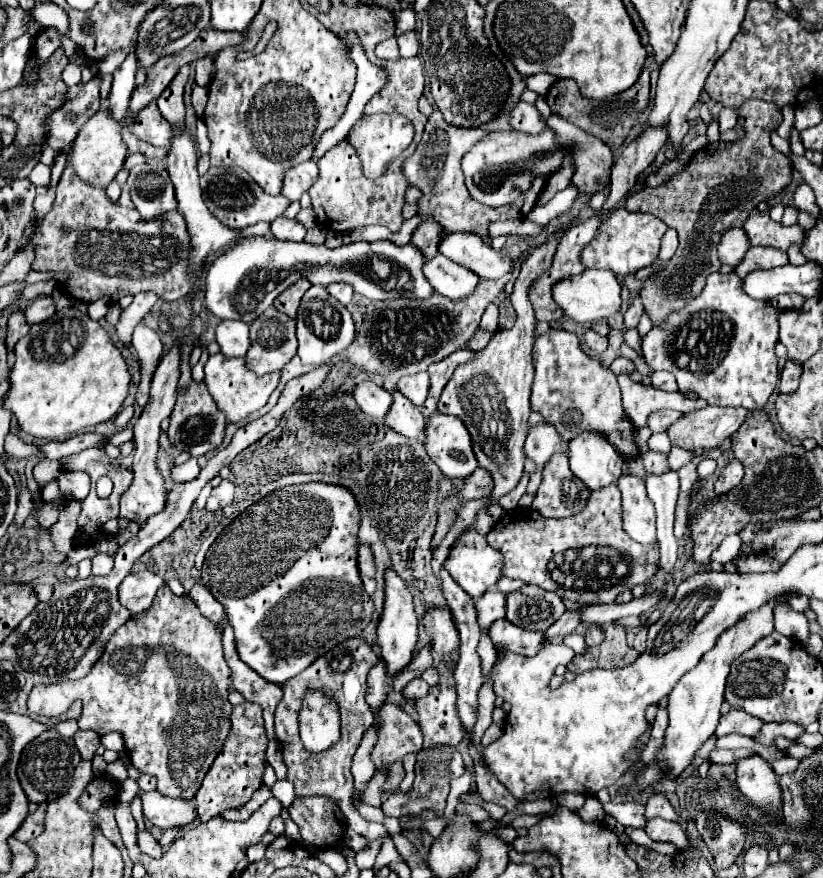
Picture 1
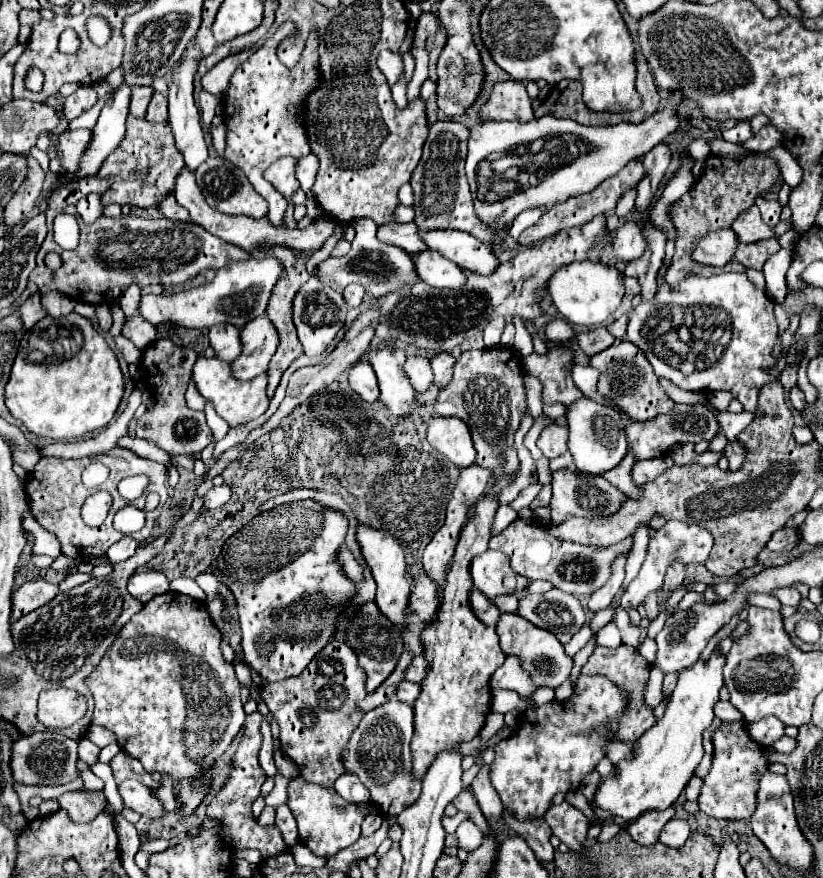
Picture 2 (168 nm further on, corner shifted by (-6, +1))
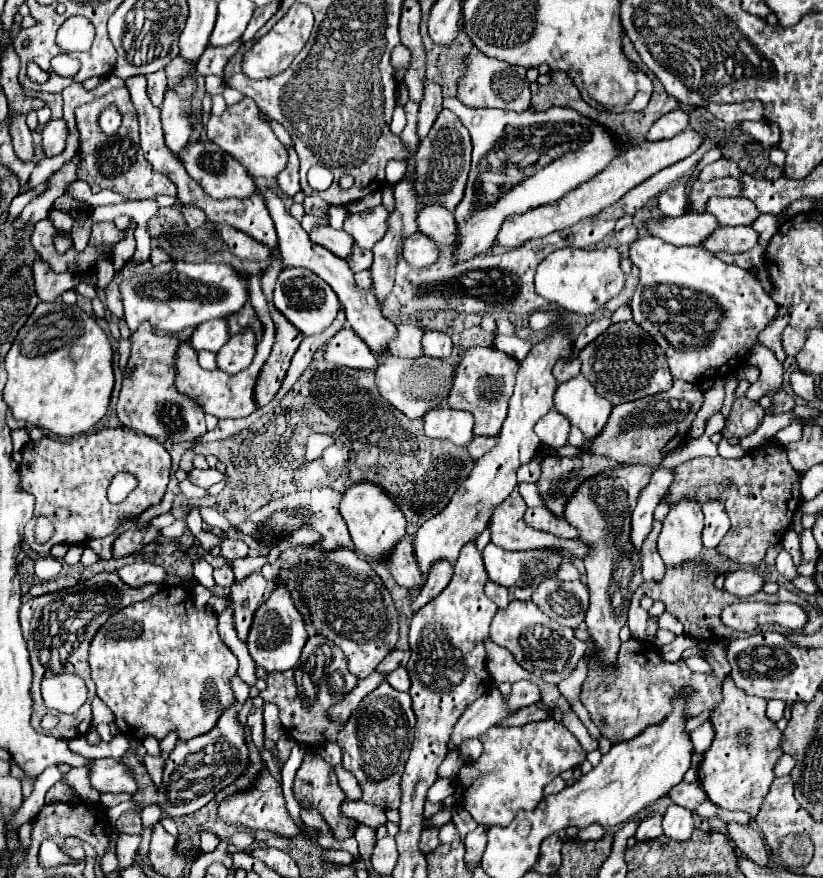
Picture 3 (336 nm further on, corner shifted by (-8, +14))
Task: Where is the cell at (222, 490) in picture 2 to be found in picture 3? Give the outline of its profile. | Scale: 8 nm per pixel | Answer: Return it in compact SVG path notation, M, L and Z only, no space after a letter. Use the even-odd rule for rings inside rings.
M192 469L192 471L188 473L188 477L190 477L190 481L192 481L194 485L198 485L198 487L202 487L202 489L208 489L208 487L212 487L214 483L220 483L220 481L224 479L224 473L220 473L220 471L216 471L216 469L206 469L206 471Z

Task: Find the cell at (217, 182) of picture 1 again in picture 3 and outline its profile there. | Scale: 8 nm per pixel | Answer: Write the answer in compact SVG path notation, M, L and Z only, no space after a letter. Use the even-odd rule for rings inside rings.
M198 141L188 145L182 153L180 159L184 161L184 167L188 169L188 175L214 199L248 199L252 193L256 193L256 183L252 177L248 177L248 171L228 153L224 153L216 143L212 141Z

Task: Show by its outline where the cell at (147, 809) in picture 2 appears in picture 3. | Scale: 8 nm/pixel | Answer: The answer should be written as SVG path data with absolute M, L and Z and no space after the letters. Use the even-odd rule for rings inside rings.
M96 759L90 763L90 783L100 793L136 793L132 773L120 765L120 759Z

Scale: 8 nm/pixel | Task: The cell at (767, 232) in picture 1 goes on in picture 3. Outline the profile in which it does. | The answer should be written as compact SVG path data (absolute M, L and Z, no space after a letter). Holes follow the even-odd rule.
M712 197L708 201L706 207L712 215L716 215L716 219L720 221L720 225L752 225L760 211L756 209L756 205L752 205L752 201L748 201L746 197L732 197L732 199L720 199L720 197Z

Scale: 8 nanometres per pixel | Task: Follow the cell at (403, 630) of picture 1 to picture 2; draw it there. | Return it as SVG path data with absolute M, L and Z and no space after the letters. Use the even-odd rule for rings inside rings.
M358 524L356 540L358 540L362 556L372 572L372 578L376 582L376 604L382 610L382 614L386 614L386 618L390 618L398 626L398 630L402 632L404 630L402 622L404 622L404 614L406 614L406 602L410 596L410 576L406 572L404 552L392 536L386 536L382 530L376 530L376 528L366 526L366 524Z

